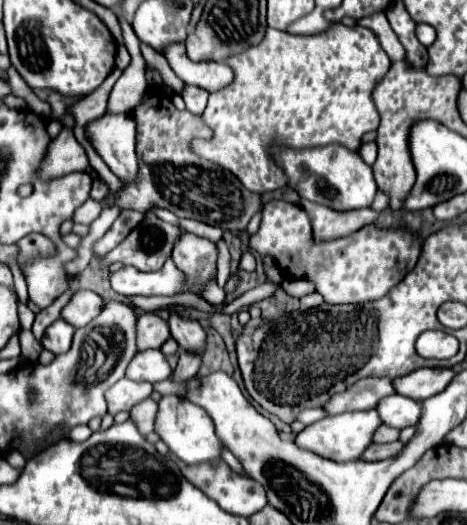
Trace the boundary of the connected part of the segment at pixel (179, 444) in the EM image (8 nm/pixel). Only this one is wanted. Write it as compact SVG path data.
M164 395L160 399L154 433L158 433L158 437L168 445L168 449L178 459L182 459L186 465L208 463L208 461L214 461L220 457L222 443L214 433L214 423L212 423L210 415L204 409L200 409L198 405L194 405L192 401L188 401L186 397Z

